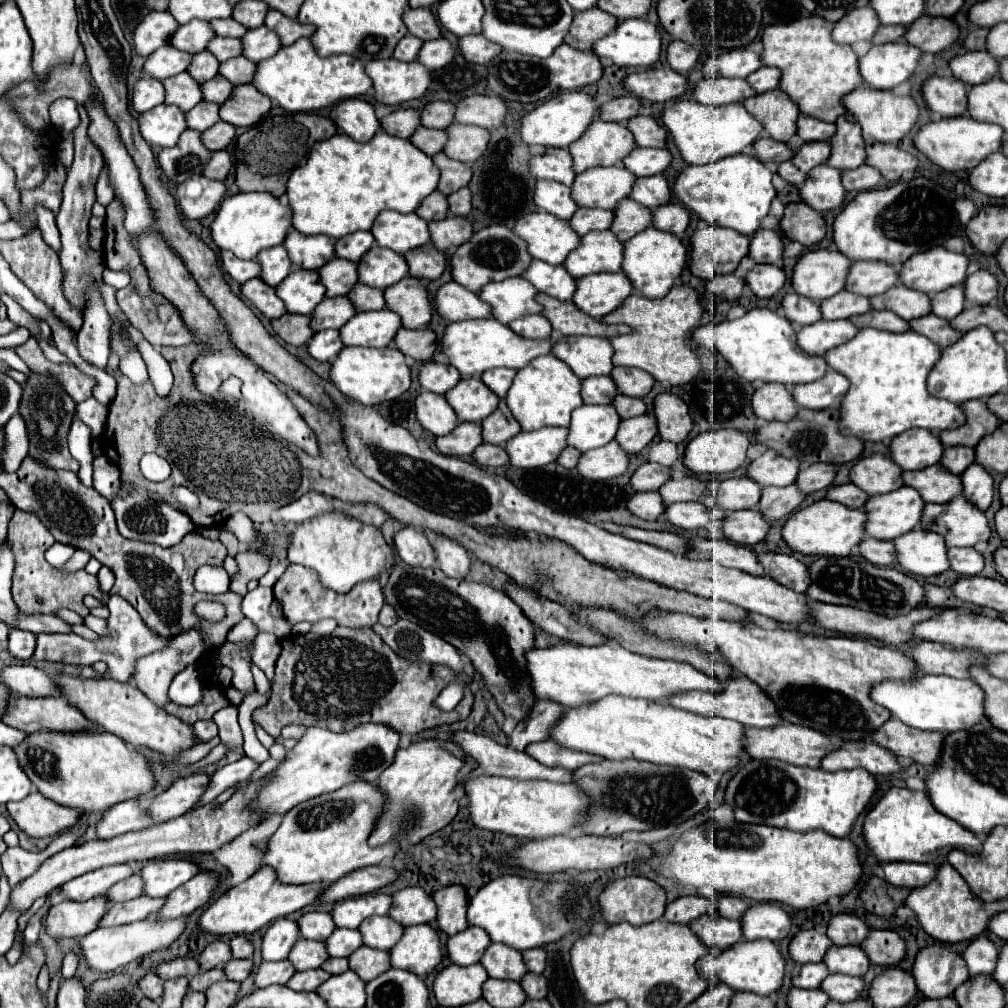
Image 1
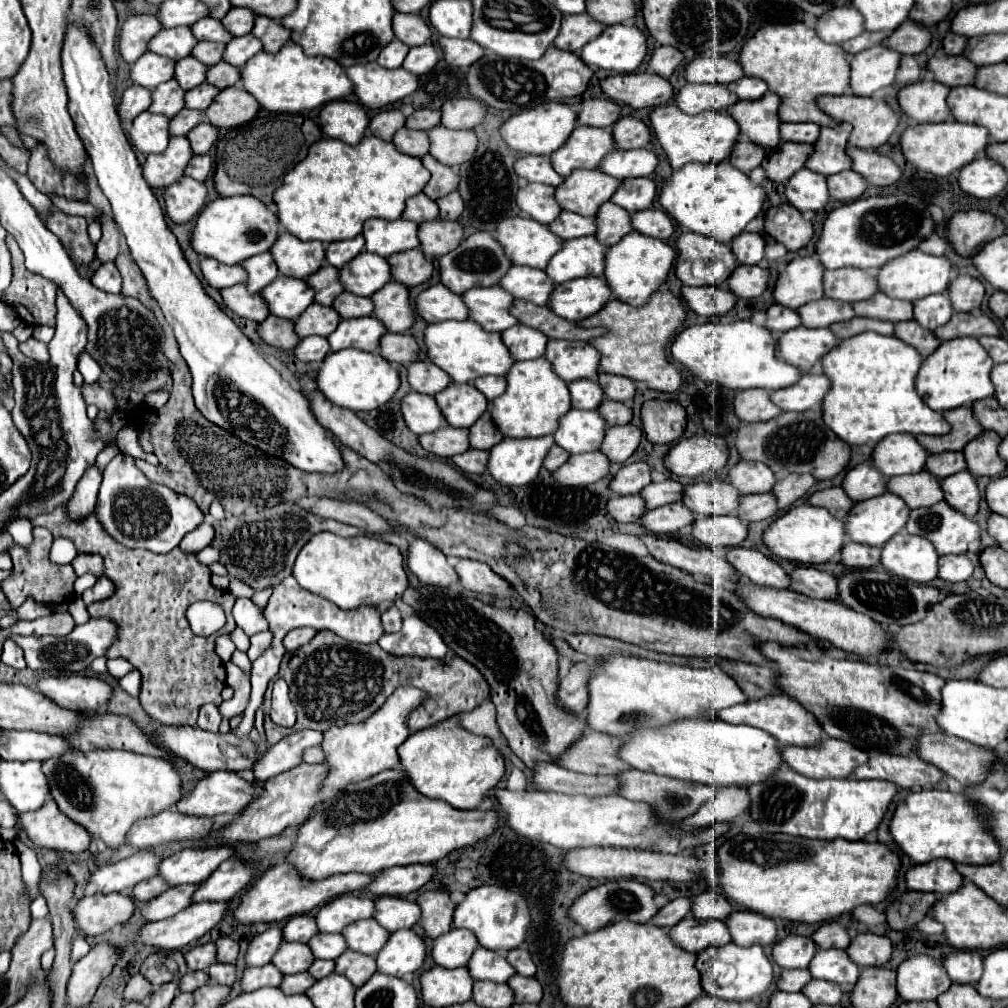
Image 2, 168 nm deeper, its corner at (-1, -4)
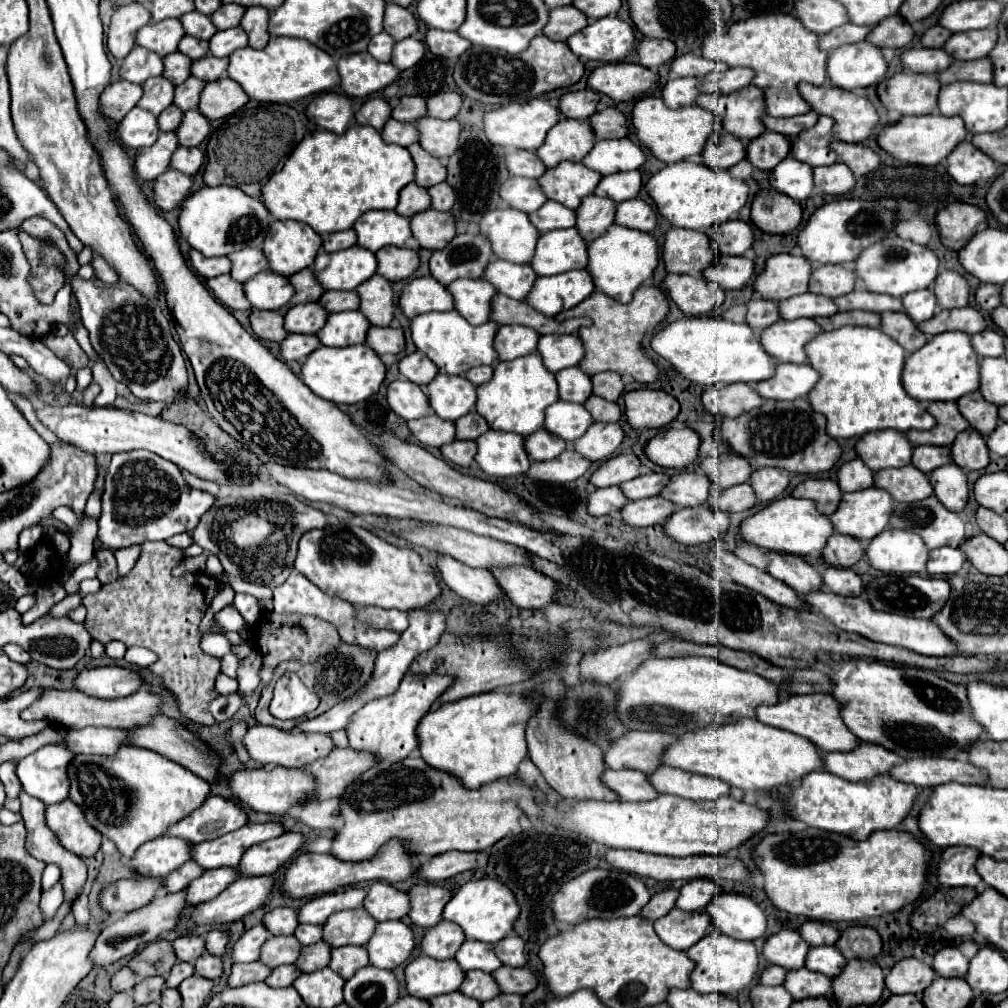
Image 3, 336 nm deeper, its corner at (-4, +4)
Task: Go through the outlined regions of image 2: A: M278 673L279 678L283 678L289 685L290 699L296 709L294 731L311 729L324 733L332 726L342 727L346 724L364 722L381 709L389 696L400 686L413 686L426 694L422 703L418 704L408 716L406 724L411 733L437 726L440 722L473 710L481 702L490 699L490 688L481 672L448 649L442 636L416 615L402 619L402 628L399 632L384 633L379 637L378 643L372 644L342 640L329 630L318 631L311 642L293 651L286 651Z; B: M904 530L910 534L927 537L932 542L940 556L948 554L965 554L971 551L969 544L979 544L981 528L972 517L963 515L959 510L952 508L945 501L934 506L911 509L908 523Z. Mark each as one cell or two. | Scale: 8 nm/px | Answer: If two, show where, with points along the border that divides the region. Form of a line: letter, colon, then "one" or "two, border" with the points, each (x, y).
A: two, border (378, 642), (385, 651), (392, 654), (432, 657), (434, 659), (440, 659), (448, 649)
B: one

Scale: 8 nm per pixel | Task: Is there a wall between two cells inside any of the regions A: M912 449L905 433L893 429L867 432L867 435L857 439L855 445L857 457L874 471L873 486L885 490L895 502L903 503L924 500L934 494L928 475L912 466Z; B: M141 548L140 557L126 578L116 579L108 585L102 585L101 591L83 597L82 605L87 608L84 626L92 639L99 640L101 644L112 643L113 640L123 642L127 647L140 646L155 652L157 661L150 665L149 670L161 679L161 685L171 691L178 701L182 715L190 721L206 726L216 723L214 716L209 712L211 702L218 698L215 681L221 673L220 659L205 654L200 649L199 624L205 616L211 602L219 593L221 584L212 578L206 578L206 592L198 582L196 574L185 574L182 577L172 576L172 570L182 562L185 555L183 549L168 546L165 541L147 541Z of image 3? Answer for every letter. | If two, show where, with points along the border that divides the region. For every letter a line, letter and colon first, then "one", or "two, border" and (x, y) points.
A: two, border (910, 463), (899, 467), (878, 469), (874, 472)
B: one

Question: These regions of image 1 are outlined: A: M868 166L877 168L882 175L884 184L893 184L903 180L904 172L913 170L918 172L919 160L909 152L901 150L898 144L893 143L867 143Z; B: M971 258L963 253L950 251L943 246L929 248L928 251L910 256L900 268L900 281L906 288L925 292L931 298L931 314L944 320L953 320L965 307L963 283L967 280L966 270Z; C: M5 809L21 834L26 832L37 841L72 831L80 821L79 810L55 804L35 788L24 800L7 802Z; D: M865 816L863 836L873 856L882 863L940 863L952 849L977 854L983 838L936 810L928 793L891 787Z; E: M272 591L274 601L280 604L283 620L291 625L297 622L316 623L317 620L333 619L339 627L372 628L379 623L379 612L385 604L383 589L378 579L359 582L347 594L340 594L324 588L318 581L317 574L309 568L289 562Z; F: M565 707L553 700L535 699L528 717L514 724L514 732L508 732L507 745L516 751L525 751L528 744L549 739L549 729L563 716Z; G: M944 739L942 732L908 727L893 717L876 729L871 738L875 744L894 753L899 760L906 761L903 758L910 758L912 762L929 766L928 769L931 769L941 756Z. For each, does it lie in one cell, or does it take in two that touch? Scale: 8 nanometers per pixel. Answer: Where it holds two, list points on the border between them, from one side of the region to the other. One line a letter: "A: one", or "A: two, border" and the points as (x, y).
A: one
B: two, border (962, 285), (951, 285), (929, 295)
C: one
D: one
E: one
F: one
G: one

